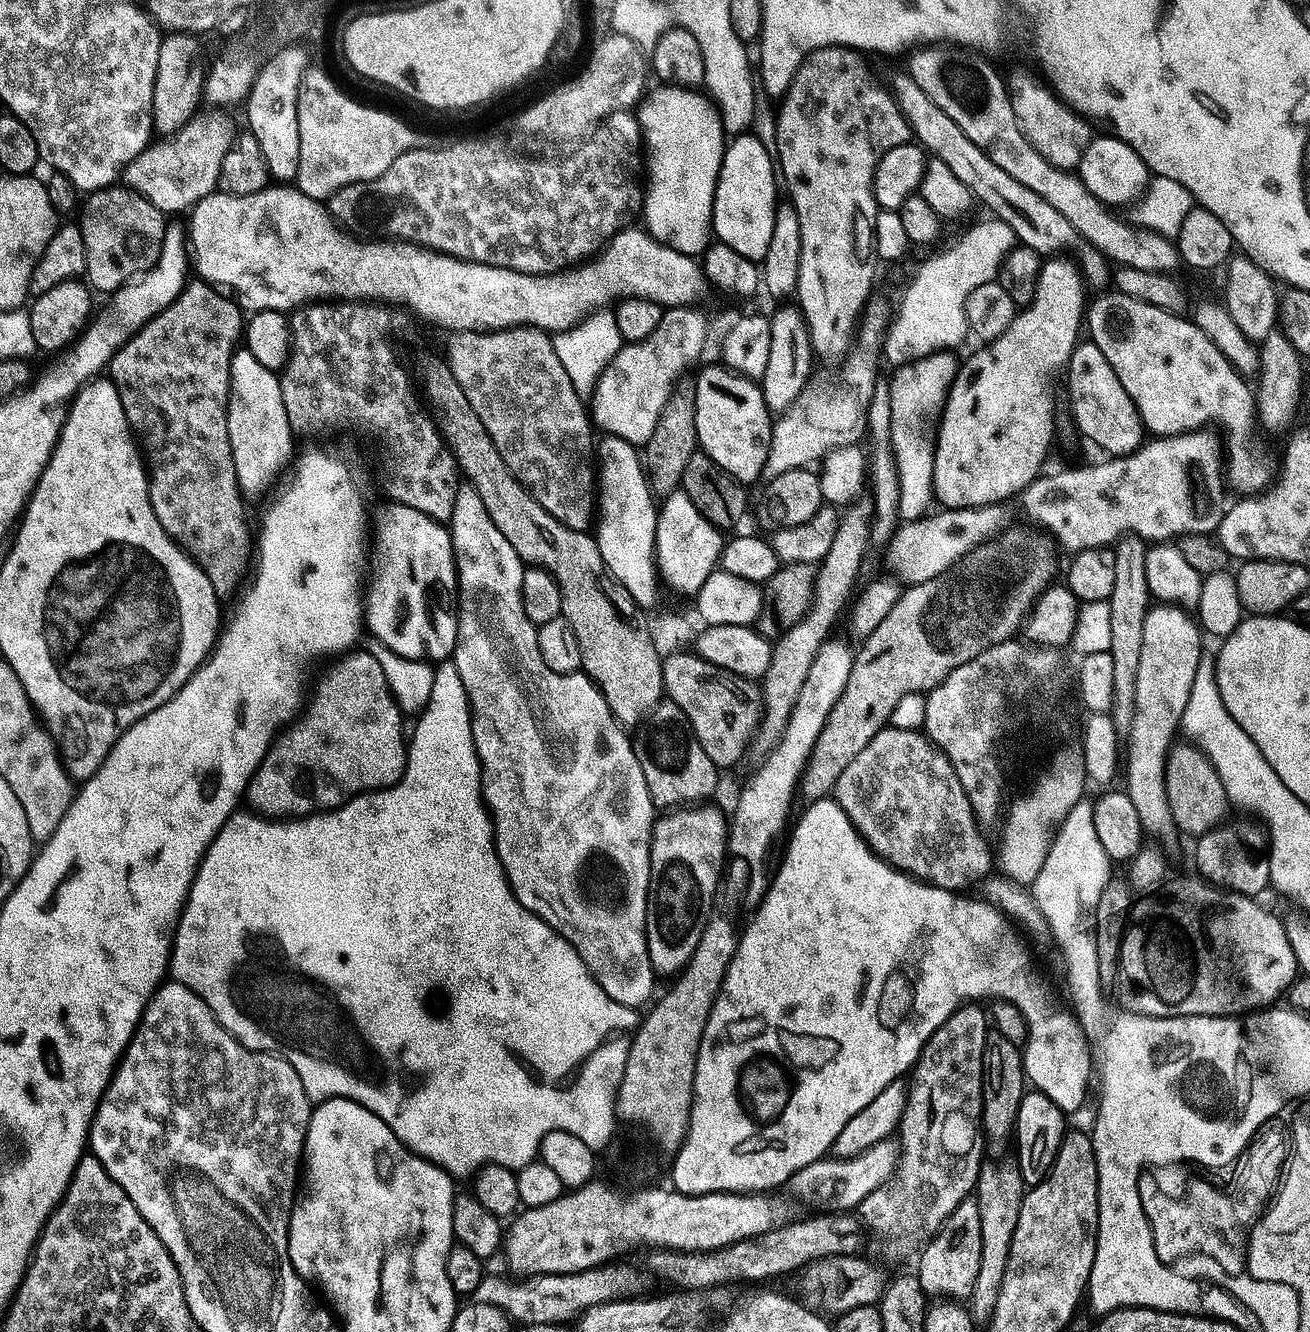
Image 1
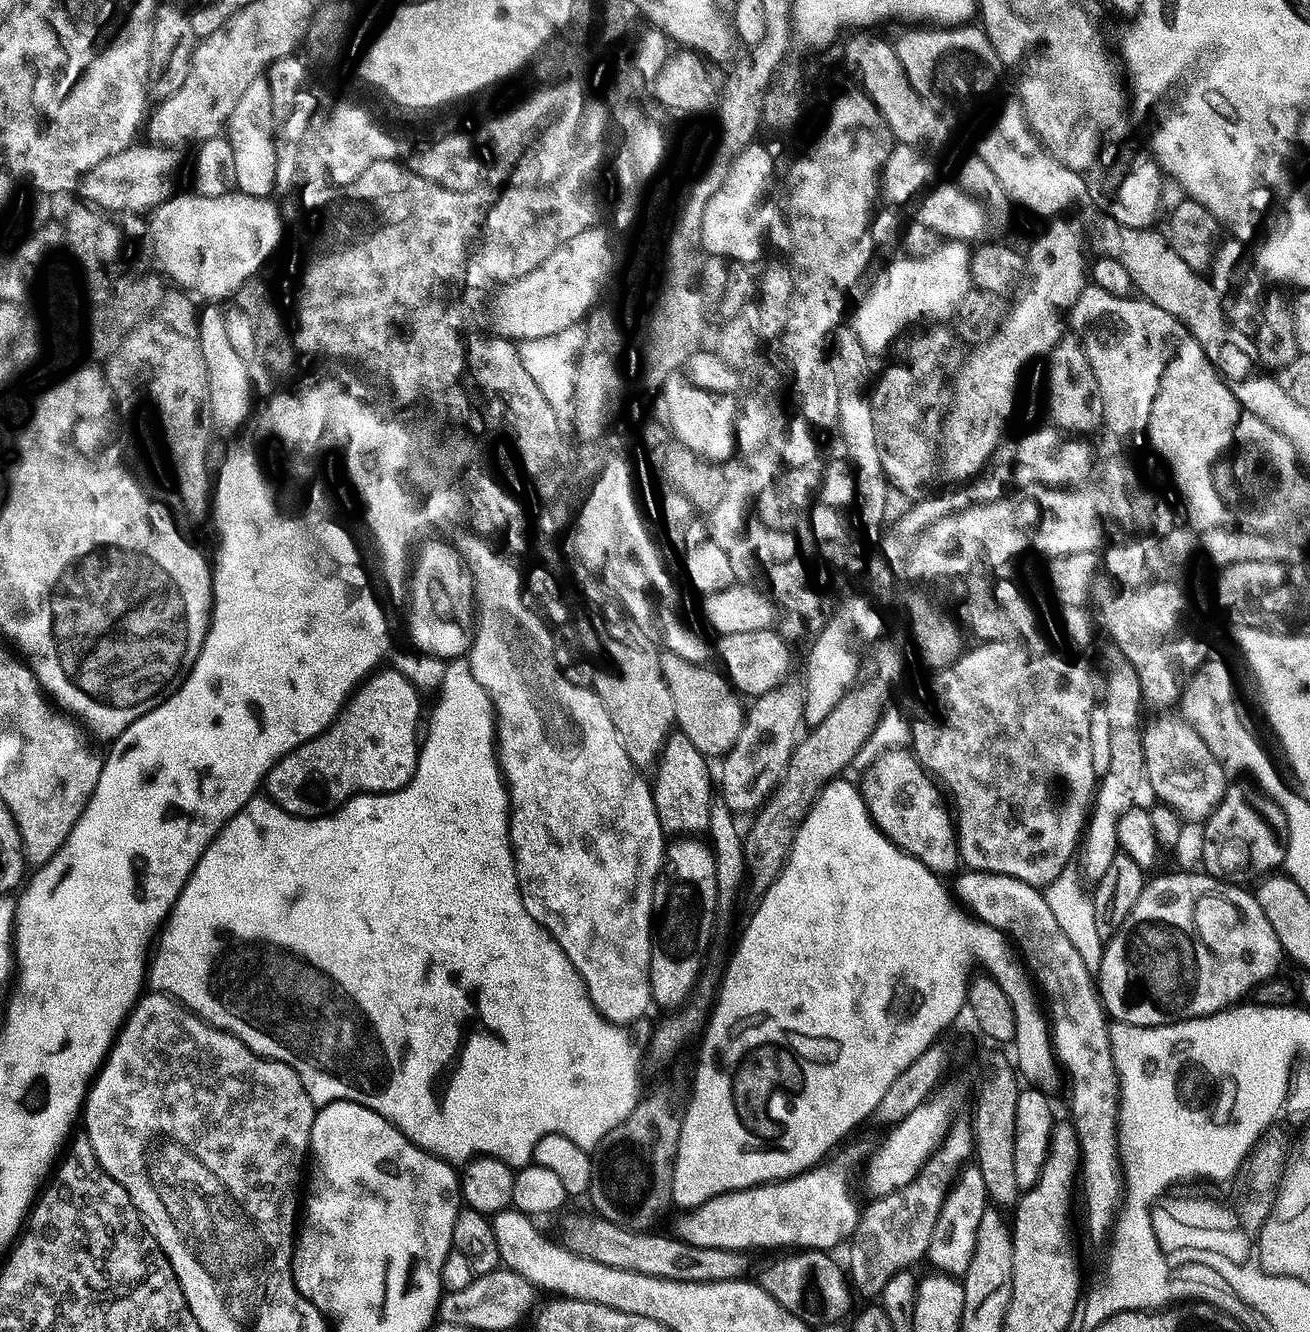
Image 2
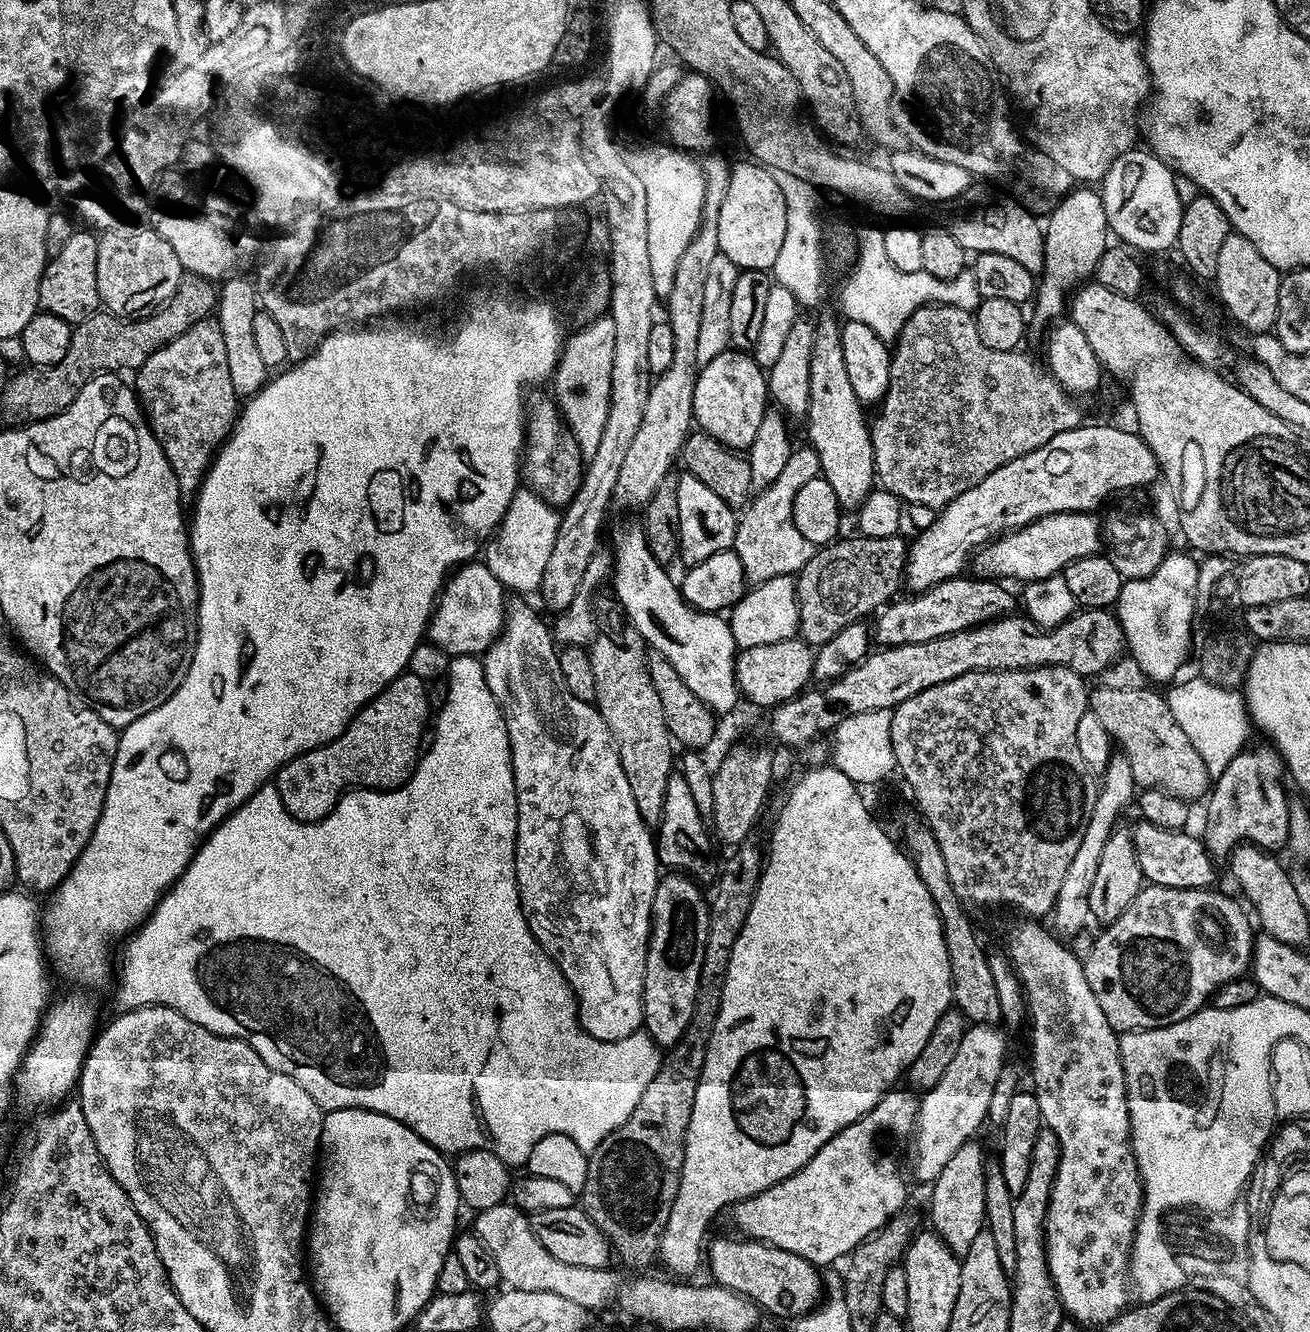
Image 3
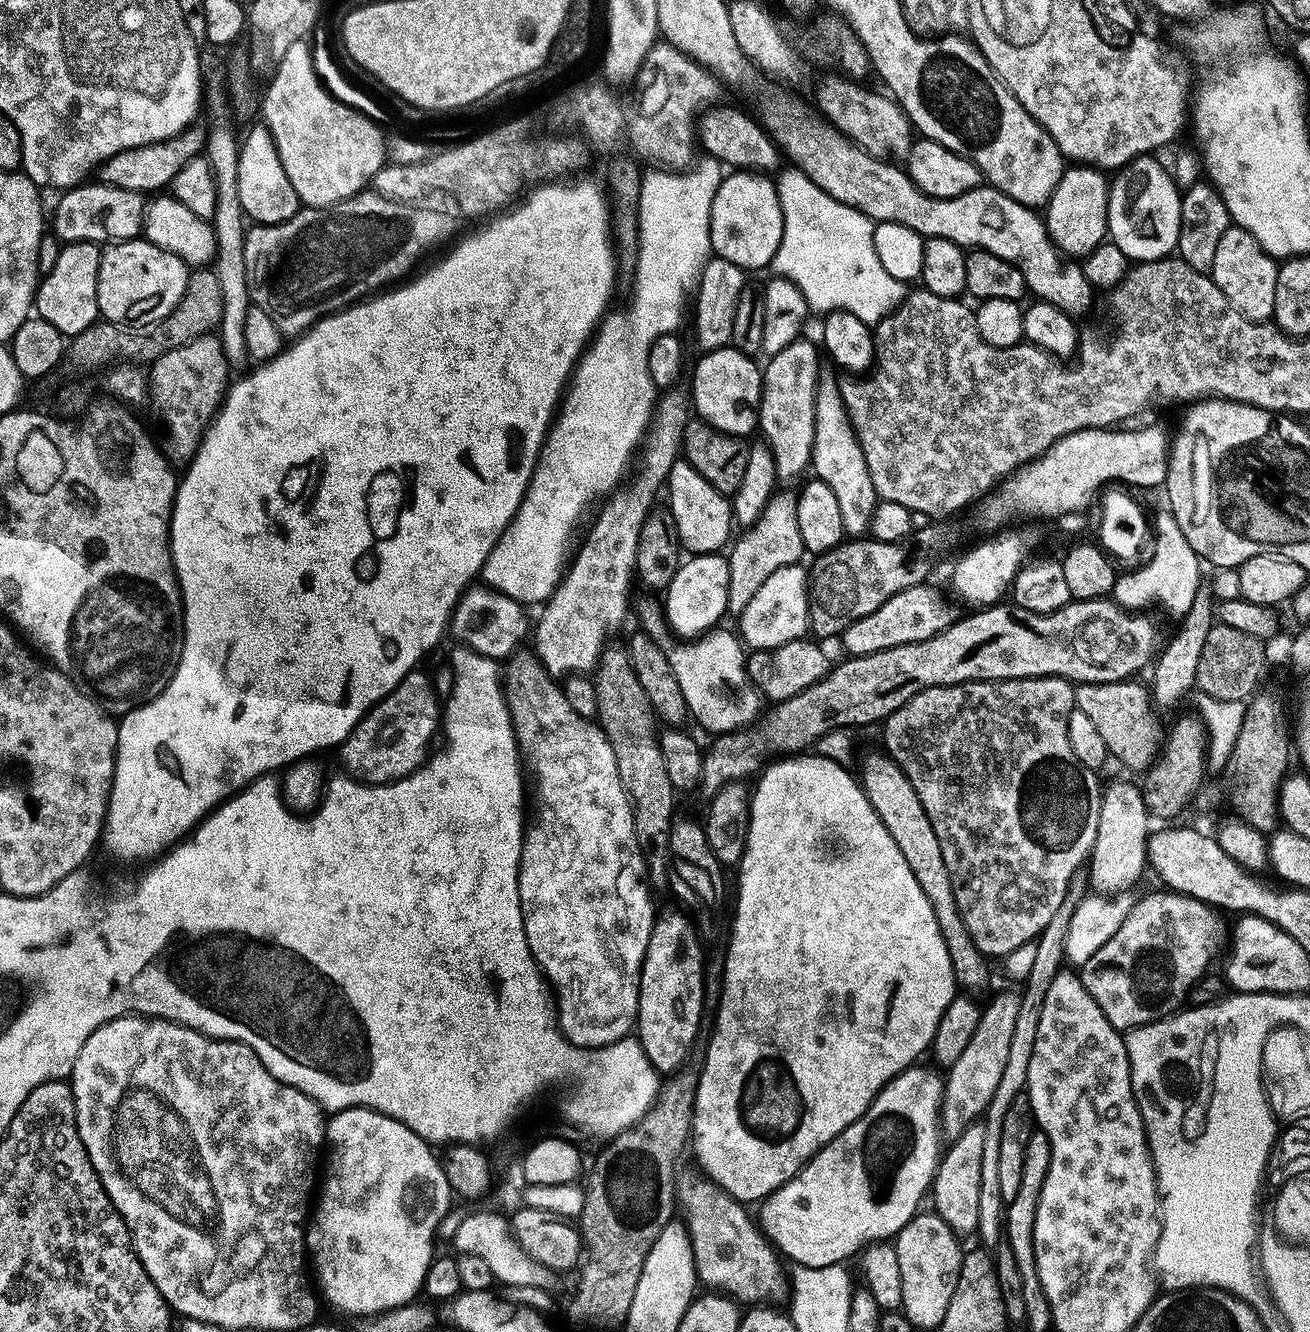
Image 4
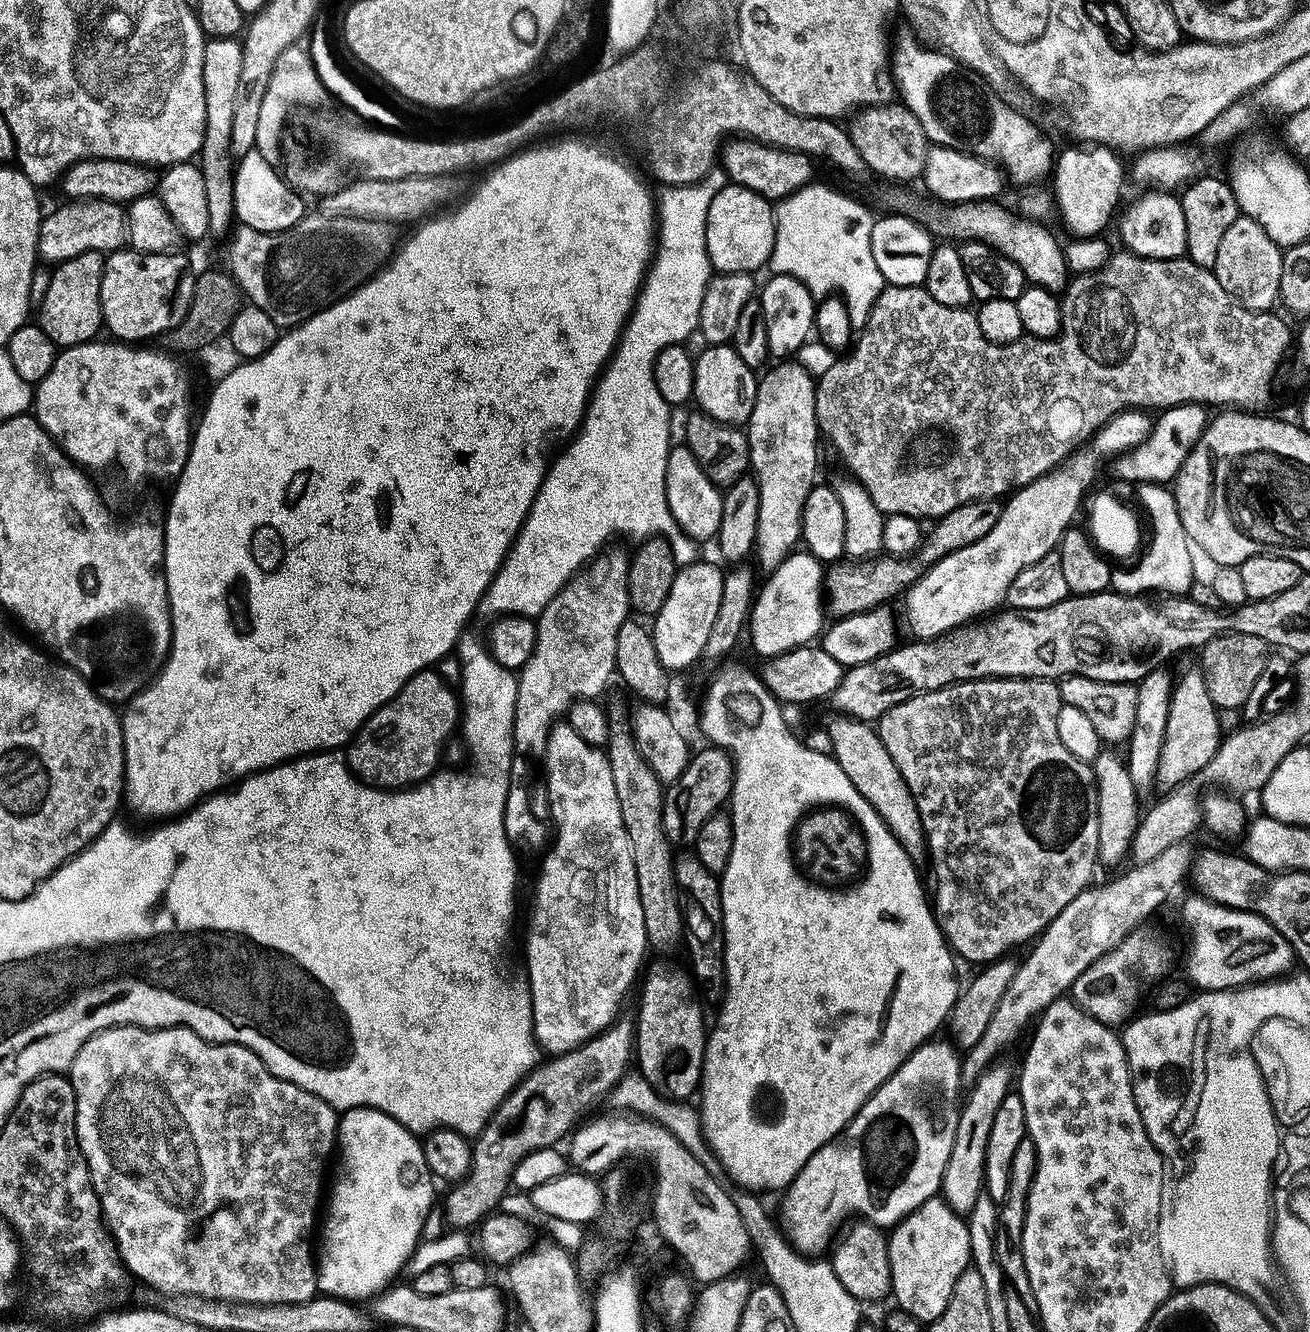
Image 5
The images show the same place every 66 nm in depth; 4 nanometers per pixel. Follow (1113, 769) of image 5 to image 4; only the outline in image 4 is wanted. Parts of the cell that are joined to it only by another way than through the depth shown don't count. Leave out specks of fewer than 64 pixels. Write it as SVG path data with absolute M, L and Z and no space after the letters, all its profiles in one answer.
M1116 780L1103 789L1104 801L1100 807L1098 838L1092 847L1091 891L1097 896L1118 897L1131 893L1132 887L1149 871L1148 842L1150 817L1144 801L1143 791L1128 780Z

